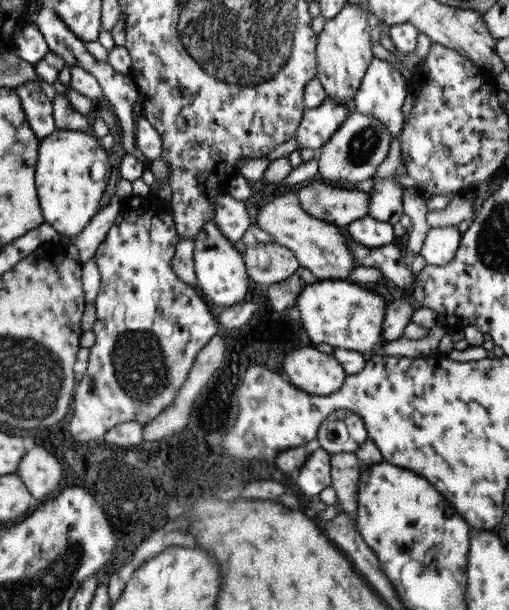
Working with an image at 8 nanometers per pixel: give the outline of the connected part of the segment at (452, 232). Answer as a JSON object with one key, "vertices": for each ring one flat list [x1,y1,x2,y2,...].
{"vertices":[[456,226,430,227,425,234,419,255,427,265,442,266,449,263,458,248,460,235]]}

